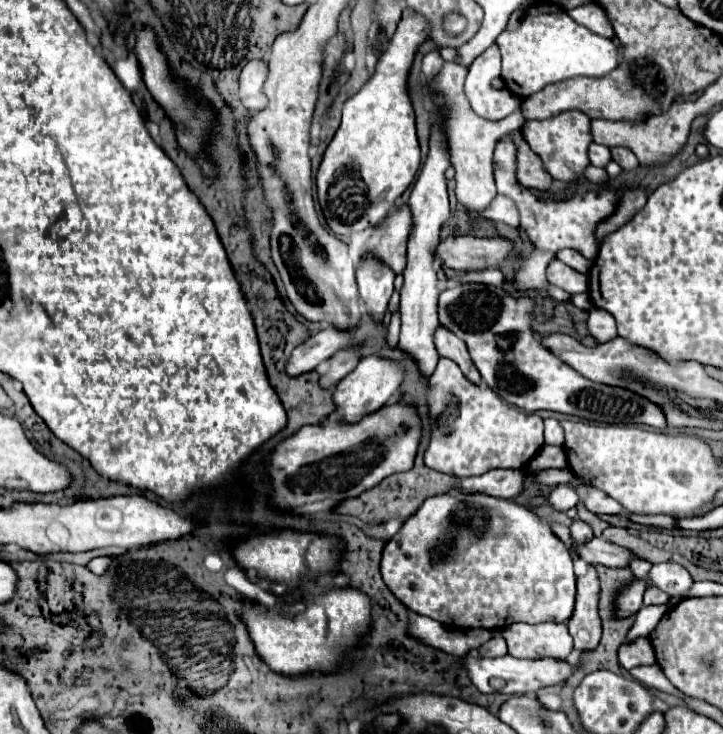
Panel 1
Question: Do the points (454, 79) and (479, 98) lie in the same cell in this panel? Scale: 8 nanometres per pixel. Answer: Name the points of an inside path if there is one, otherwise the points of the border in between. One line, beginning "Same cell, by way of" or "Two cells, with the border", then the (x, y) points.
Two cells, with the border (469, 69), (465, 81), (465, 93), (471, 109), (478, 116), (487, 118), (489, 121), (503, 120), (514, 113), (519, 99)

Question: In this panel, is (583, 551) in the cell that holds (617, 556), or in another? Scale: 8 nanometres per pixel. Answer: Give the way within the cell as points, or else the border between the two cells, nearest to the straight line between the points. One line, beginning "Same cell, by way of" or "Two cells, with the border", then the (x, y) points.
Same cell, by way of (601, 558)

